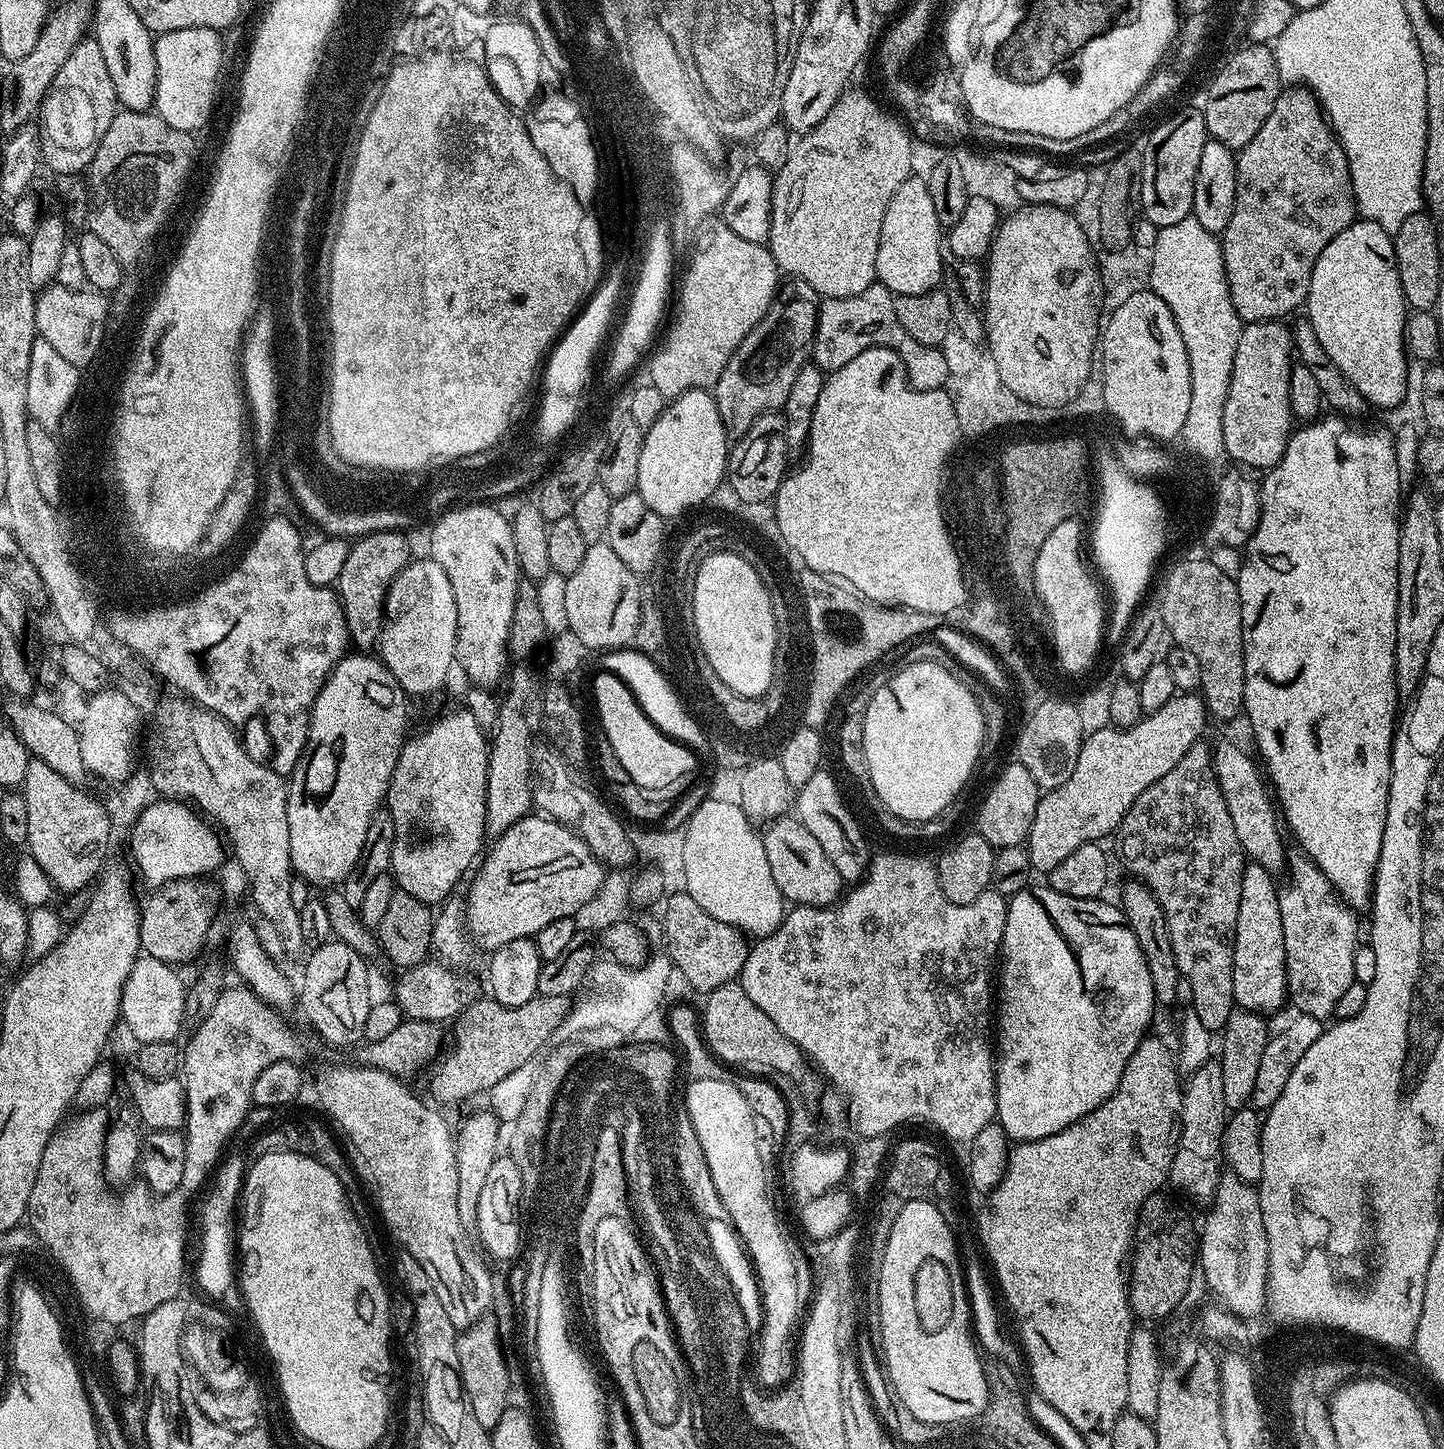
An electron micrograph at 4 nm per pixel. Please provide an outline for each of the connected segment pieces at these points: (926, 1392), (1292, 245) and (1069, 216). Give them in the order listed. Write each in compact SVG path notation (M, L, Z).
M905 1200L898 1218L894 1218L894 1226L890 1226L884 1251L878 1256L880 1281L876 1284L876 1296L880 1299L882 1350L888 1376L892 1379L896 1398L902 1398L903 1403L912 1408L912 1413L924 1420L961 1420L979 1408L987 1408L984 1386L990 1376L984 1373L984 1364L976 1353L977 1345L970 1331L970 1297L952 1231L953 1225L948 1224L928 1200Z
M1303 86L1285 87L1274 102L1274 110L1270 110L1266 122L1262 122L1262 130L1258 130L1236 156L1234 214L1230 214L1220 245L1224 251L1230 302L1234 302L1238 318L1244 324L1279 321L1284 318L1280 316L1290 315L1299 304L1301 307L1308 298L1318 254L1357 216L1346 154L1316 95Z
M1024 204L1009 211L1000 221L996 229L996 237L992 240L992 249L986 257L986 287L984 289L984 303L982 305L982 317L988 333L988 350L994 358L998 368L998 374L1004 386L1022 399L1028 396L1034 401L1045 399L1048 402L1061 403L1067 396L1072 396L1072 391L1080 385L1082 373L1091 374L1094 369L1094 340L1092 336L1099 337L1102 332L1102 316L1100 320L1100 308L1102 309L1102 289L1100 287L1100 265L1097 253L1092 253L1093 241L1082 232L1073 213L1066 208L1059 208L1053 204Z

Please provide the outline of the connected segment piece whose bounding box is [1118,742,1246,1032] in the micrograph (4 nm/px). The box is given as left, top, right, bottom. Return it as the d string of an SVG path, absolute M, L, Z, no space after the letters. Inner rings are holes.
M1197 742L1194 746L1190 746L1190 750L1186 750L1186 754L1180 759L1178 766L1174 766L1174 770L1162 774L1162 778L1158 778L1158 782L1154 782L1154 786L1142 790L1142 794L1138 794L1134 806L1130 806L1130 810L1124 816L1124 821L1120 823L1118 837L1120 836L1120 856L1124 859L1125 866L1133 872L1131 875L1137 881L1140 881L1152 891L1154 898L1161 904L1165 916L1165 926L1169 930L1170 944L1174 950L1174 958L1177 959L1177 966L1181 975L1189 979L1194 986L1195 996L1192 999L1192 1008L1198 1014L1206 1029L1211 1032L1218 1032L1224 1028L1230 1014L1236 1009L1233 998L1234 938L1238 926L1238 906L1242 902L1242 874L1244 873L1246 855L1242 846L1239 845L1233 819L1230 818L1230 813L1226 808L1226 801L1222 796L1222 790L1219 789L1218 778L1215 776L1215 768L1212 765L1212 753L1213 749L1208 744L1207 746L1204 745L1204 742Z

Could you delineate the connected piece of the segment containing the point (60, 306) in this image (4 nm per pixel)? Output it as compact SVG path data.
M51 283L43 289L36 297L36 309L34 318L36 319L36 330L39 339L50 342L66 362L70 362L75 368L87 369L87 364L91 365L99 356L99 346L103 341L103 326L106 324L110 303L109 297L105 293L95 290L66 290L61 284Z

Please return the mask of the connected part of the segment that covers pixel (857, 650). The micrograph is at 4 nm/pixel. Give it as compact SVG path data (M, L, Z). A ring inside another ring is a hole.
M832 574L832 624L826 632L816 630L816 672L815 684L812 684L811 699L808 705L808 720L811 724L820 724L827 715L830 703L837 703L844 687L859 672L867 673L875 660L883 658L887 652L895 650L899 644L907 645L913 638L920 638L923 632L932 632L942 618L929 612L915 612L903 606L885 606L874 604L864 597L854 586L838 574Z

